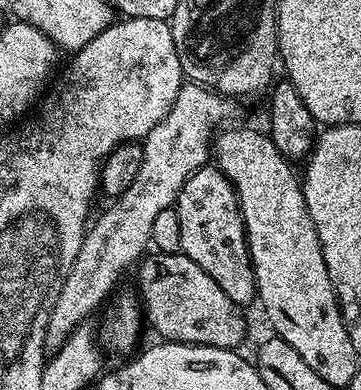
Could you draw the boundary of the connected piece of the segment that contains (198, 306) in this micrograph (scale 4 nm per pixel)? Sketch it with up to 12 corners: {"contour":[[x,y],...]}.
{"contour":[[185,253],[136,265],[144,319],[170,344],[240,349],[242,305]]}

